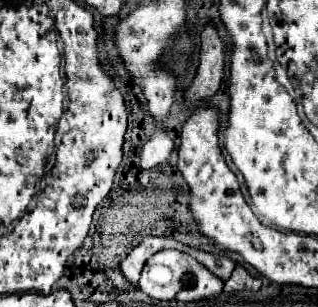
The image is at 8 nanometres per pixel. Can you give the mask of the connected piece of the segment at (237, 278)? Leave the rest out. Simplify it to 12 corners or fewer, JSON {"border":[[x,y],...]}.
{"border":[[237,265],[225,281],[225,291],[261,287],[243,265]]}

